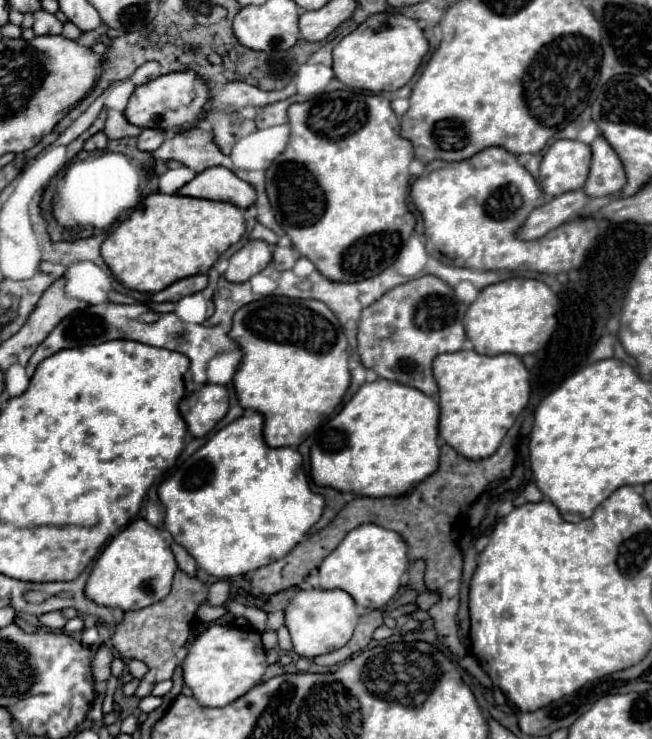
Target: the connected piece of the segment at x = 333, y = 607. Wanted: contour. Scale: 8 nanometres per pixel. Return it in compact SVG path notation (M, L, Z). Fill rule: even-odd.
M299 590L285 604L285 626L289 628L293 650L303 658L315 658L343 648L357 626L359 614L353 598L345 590Z

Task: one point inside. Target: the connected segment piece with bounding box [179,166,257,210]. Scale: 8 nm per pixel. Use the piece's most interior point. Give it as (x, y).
(218, 183)

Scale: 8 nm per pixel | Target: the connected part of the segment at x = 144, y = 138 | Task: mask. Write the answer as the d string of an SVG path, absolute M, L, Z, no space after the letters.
M145 128L139 134L139 138L137 138L137 148L145 150L145 152L153 152L153 150L157 150L165 142L167 136L169 134L163 132L163 130L149 130L149 128Z

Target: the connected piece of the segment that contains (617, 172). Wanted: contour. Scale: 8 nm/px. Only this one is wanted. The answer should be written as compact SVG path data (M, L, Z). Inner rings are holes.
M601 136L595 138L595 142L591 144L591 150L593 150L593 160L591 160L589 180L583 186L585 194L589 198L619 194L623 190L627 178L625 178L623 164L617 158L615 150Z

